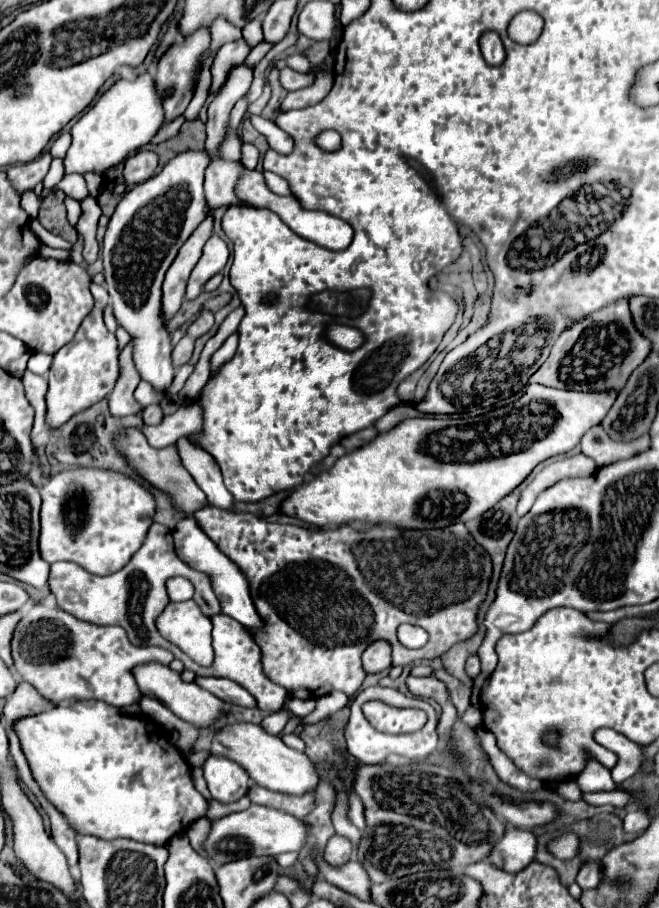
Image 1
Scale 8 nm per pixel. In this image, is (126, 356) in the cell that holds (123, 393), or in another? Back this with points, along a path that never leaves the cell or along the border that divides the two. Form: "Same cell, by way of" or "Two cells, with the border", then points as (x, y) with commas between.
Same cell, by way of (128, 375)

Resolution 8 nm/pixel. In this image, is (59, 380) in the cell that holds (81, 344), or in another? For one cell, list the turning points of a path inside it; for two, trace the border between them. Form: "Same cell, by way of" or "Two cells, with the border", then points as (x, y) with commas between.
Same cell, by way of (66, 360)

